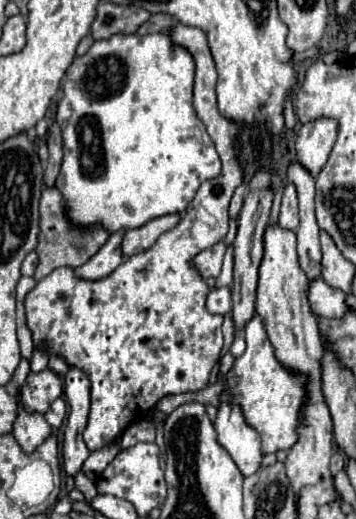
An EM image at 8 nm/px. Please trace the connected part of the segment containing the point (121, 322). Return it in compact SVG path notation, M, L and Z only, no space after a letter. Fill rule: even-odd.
M175 24L169 34L171 42L175 46L183 46L195 60L195 90L193 90L193 106L197 110L197 116L205 124L209 136L215 142L215 148L219 152L219 158L223 162L223 170L217 178L203 182L197 190L193 202L187 208L187 214L181 218L181 222L159 236L153 248L147 252L135 254L127 258L113 274L109 274L103 280L89 282L73 276L73 268L57 268L51 274L47 274L43 280L37 282L37 286L27 292L27 326L33 334L33 344L37 350L45 350L49 356L59 356L67 362L69 368L79 368L87 374L91 382L91 412L89 412L89 424L83 432L85 444L89 450L101 450L103 446L113 444L133 422L147 418L155 404L169 394L181 394L181 392L195 392L209 386L211 372L215 368L215 362L219 360L219 352L223 346L223 334L221 324L223 316L215 316L207 310L205 298L209 294L209 286L203 282L203 278L197 274L197 270L187 262L201 250L213 246L215 242L223 240L229 230L229 202L235 192L235 188L241 184L243 170L237 164L233 140L237 138L241 124L235 124L227 118L223 118L217 110L215 100L215 84L217 84L217 72L215 64L207 46L207 36L201 28ZM205 204L205 210L215 216L215 224L209 226L195 218L197 206Z

